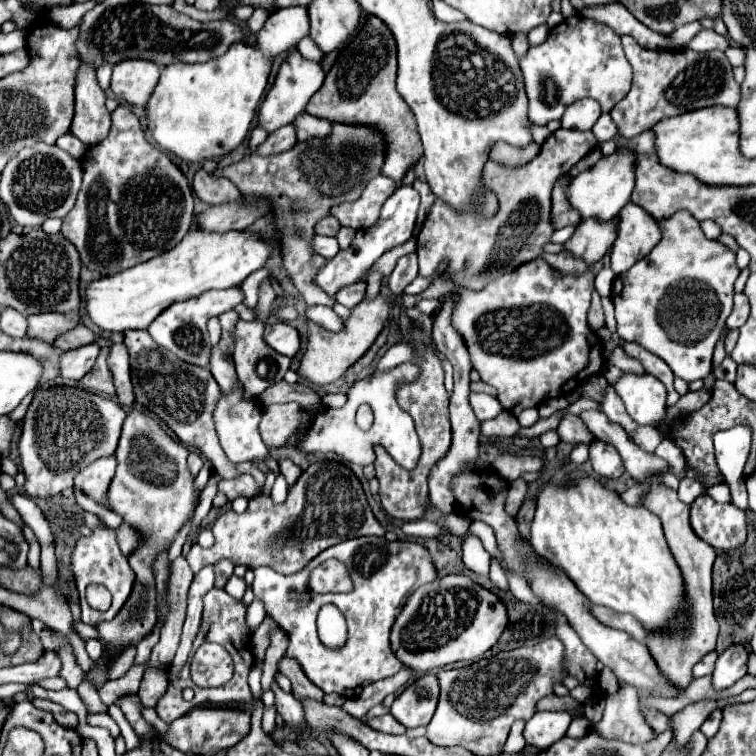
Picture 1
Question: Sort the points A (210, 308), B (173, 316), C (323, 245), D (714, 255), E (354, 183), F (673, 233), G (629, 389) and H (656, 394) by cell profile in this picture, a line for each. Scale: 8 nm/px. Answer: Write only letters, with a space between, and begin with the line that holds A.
A B
C
D F
E
G H

